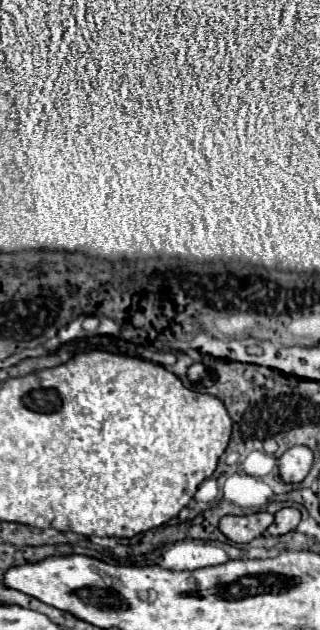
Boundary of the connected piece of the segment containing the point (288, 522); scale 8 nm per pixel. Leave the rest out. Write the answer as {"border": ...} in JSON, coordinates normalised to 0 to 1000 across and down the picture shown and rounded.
{"border":[[[884,805],[884,808],[872,808],[859,814],[859,827],[853,827],[853,833],[834,837],[828,846],[834,849],[891,849],[891,846],[916,843],[934,833],[934,827],[941,827],[934,808],[922,808],[922,805]]]}

